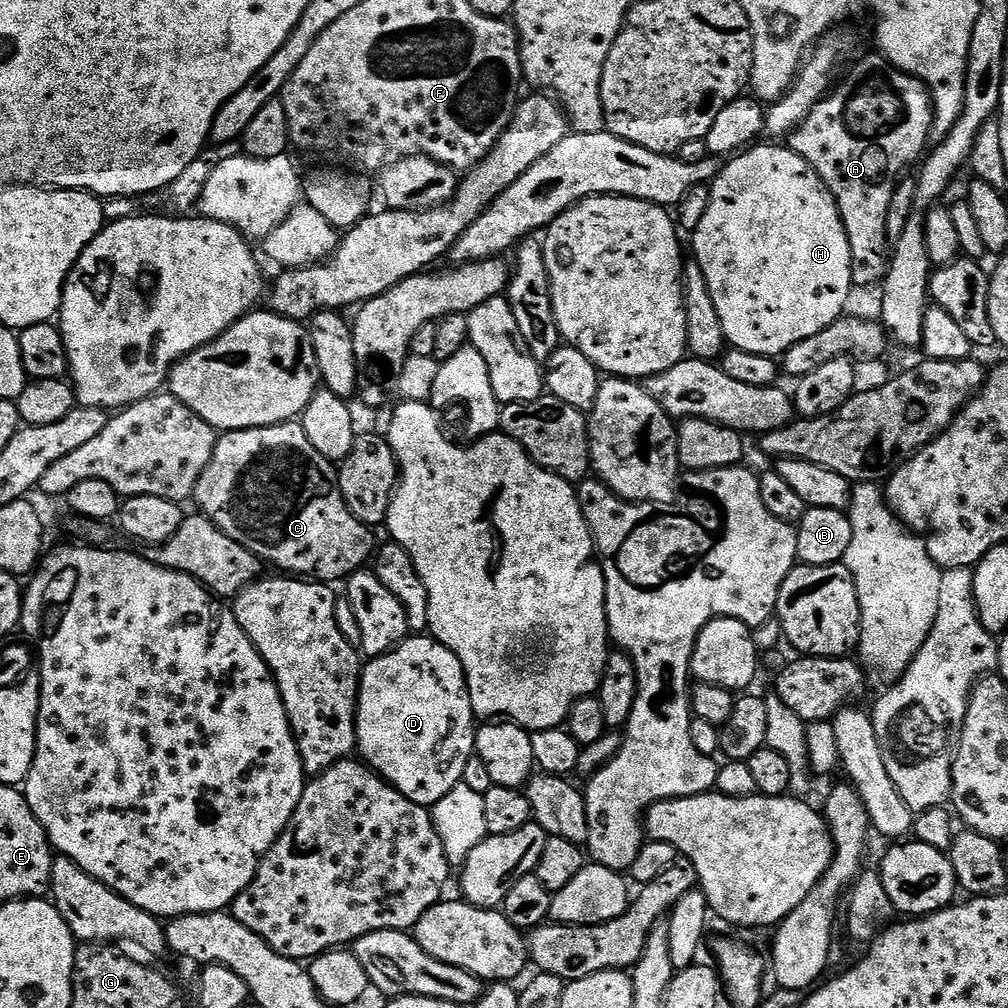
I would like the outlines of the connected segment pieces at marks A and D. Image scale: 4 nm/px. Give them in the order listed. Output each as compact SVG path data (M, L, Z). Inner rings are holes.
M875 55L862 57L856 65L853 63L847 69L849 72L845 71L839 77L835 87L816 103L814 111L786 140L787 147L798 153L820 175L836 199L842 226L850 242L852 283L857 289L879 285L888 273L890 241L886 234L886 210L890 210L890 198L901 175L899 172L904 164L915 165L925 155L932 135L932 96L928 87L890 64L884 55Z
M409 635L394 651L371 657L363 665L360 697L356 700L356 747L363 763L410 798L410 802L437 804L455 784L463 781L466 762L476 751L477 727L462 662L431 635Z

